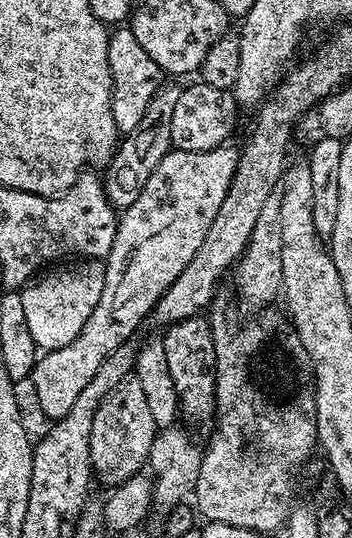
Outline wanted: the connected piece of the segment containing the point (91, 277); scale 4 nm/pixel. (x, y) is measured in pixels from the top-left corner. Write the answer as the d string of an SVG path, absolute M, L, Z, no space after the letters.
M83 259L54 266L20 288L19 294L27 316L27 329L31 329L31 337L35 337L38 349L42 352L63 349L63 345L71 345L71 341L79 337L79 329L87 325L91 309L99 305L104 280L104 262L99 259Z

